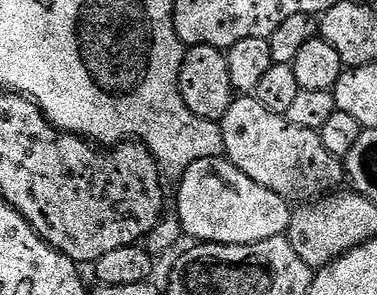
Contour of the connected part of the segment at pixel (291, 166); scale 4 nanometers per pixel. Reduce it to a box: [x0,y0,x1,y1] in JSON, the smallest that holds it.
[222,95,345,195]

